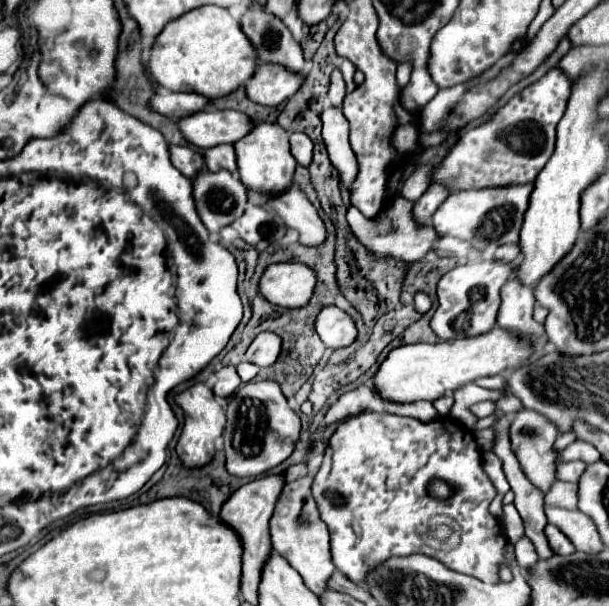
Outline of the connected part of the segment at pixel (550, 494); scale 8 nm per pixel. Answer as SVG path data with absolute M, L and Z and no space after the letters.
M557 480L545 494L544 502L547 506L550 505L563 508L577 508L577 493L577 483L559 482L559 480Z

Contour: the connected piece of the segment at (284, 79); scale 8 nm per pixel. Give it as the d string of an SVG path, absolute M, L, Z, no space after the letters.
M258 64L254 76L244 84L246 96L264 106L278 106L290 98L302 84L304 76L288 72L278 64Z

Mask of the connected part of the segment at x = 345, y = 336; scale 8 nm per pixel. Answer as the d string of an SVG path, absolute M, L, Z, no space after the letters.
M336 306L322 308L314 324L316 324L316 332L320 340L332 350L344 348L356 338L356 328L352 318Z

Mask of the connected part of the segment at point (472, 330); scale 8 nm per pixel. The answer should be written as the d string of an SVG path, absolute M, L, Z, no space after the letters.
M480 260L446 272L438 282L440 306L430 322L436 336L442 340L452 340L488 332L496 324L500 308L500 288L508 278L514 276L514 272L516 272L514 262L500 262L500 260Z

